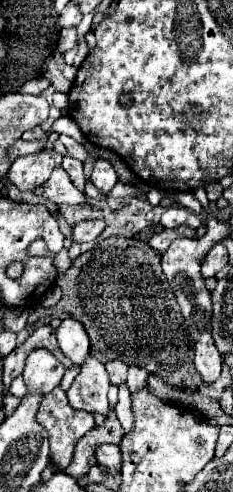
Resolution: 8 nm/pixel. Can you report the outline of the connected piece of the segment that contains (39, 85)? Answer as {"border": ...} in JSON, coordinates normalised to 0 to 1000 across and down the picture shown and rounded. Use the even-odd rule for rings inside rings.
{"border":[[[159,159],[159,163],[133,163],[133,167],[107,167],[73,187],[82,191],[150,191],[167,195],[176,187],[193,187],[210,175],[210,163],[202,159]]]}

